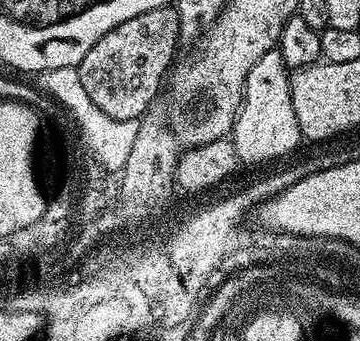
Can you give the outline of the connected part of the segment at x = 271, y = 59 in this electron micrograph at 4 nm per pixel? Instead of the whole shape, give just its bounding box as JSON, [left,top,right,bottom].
[229,50,301,164]

